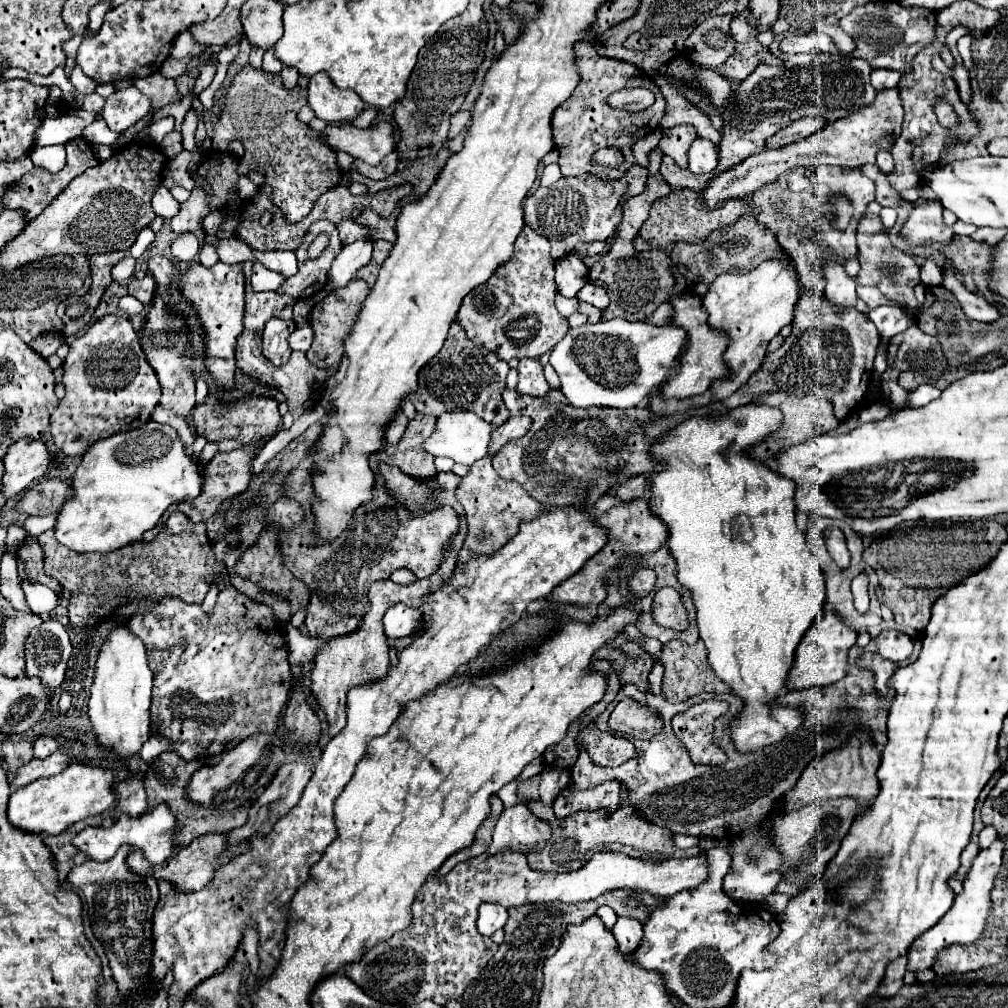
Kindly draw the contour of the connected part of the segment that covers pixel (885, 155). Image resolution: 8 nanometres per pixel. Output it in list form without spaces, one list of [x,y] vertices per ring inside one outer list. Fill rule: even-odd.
[[[880,150],[880,152],[878,152],[876,164],[880,166],[880,170],[882,170],[884,174],[888,174],[888,172],[894,170],[894,160],[892,160],[892,154],[890,154],[888,150]]]

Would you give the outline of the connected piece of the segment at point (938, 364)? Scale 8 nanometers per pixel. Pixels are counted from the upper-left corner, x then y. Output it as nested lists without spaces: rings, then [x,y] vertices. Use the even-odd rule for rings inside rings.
[[[916,324],[908,326],[902,334],[894,336],[894,338],[888,342],[888,368],[886,368],[886,372],[882,374],[882,384],[880,384],[882,394],[884,394],[884,400],[886,400],[886,402],[888,402],[888,400],[908,402],[910,392],[904,390],[904,388],[900,388],[898,382],[896,382],[896,378],[898,378],[898,374],[900,374],[902,370],[914,370],[914,372],[920,372],[920,374],[924,374],[924,376],[928,376],[928,378],[940,378],[942,374],[946,374],[946,366],[948,366],[948,362],[946,362],[946,358],[944,358],[944,354],[942,354],[942,348],[940,348],[938,338],[924,334]]]

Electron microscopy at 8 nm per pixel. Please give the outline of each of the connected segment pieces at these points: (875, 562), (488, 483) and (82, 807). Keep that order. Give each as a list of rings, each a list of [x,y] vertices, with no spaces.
[[[964,522],[954,526],[924,528],[922,534],[914,532],[888,532],[876,536],[870,548],[864,550],[864,560],[876,570],[880,584],[886,592],[886,606],[894,612],[896,626],[924,630],[930,620],[930,608],[940,594],[950,586],[968,578],[988,566],[996,556],[998,542],[1006,538],[1006,530],[998,522]]]
[[[488,454],[476,464],[472,464],[468,476],[462,478],[458,492],[456,492],[458,502],[464,506],[469,531],[464,540],[464,548],[460,550],[460,556],[458,556],[460,564],[470,560],[472,554],[476,552],[490,554],[498,550],[498,546],[504,546],[504,542],[508,542],[508,538],[516,534],[518,524],[522,520],[532,520],[544,508],[542,504],[532,500],[528,492],[522,490],[522,486],[518,486],[516,482],[506,482],[498,478],[498,474],[492,468],[492,458],[494,454]]]
[[[74,762],[64,772],[34,780],[22,788],[16,788],[10,794],[8,802],[8,820],[10,824],[28,830],[28,832],[48,832],[48,834],[60,834],[70,824],[80,822],[88,816],[102,814],[116,802],[114,792],[114,780],[118,776],[116,768],[108,766],[96,766],[86,762]]]

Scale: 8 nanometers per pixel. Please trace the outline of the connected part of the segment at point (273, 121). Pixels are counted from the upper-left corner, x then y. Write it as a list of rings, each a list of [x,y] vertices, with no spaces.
[[[246,64],[232,80],[226,96],[224,96],[224,110],[220,120],[212,132],[212,144],[228,144],[228,138],[240,140],[244,144],[246,156],[240,160],[240,174],[246,174],[250,168],[260,168],[266,174],[266,184],[272,186],[272,202],[280,206],[289,222],[299,222],[307,216],[314,206],[316,198],[326,190],[334,188],[340,182],[342,170],[336,164],[336,152],[330,150],[322,140],[320,132],[312,130],[308,124],[298,120],[298,110],[308,104],[306,92],[300,86],[292,90],[284,88],[280,74],[270,74],[264,70],[256,70]]]

